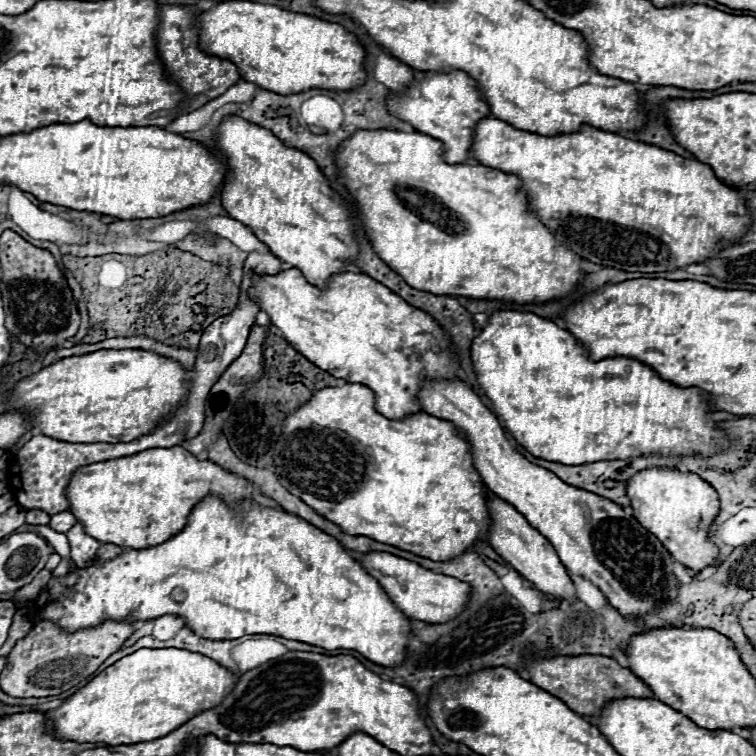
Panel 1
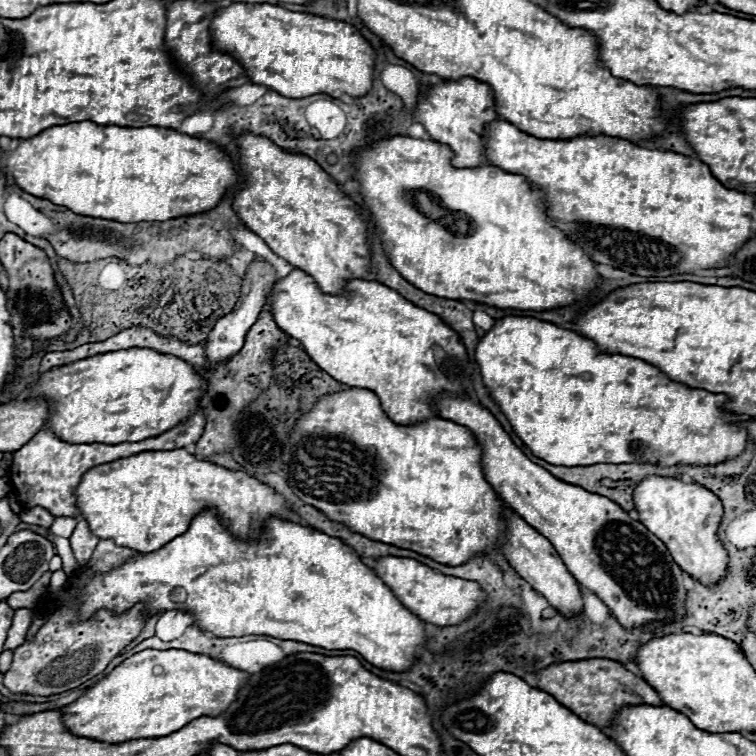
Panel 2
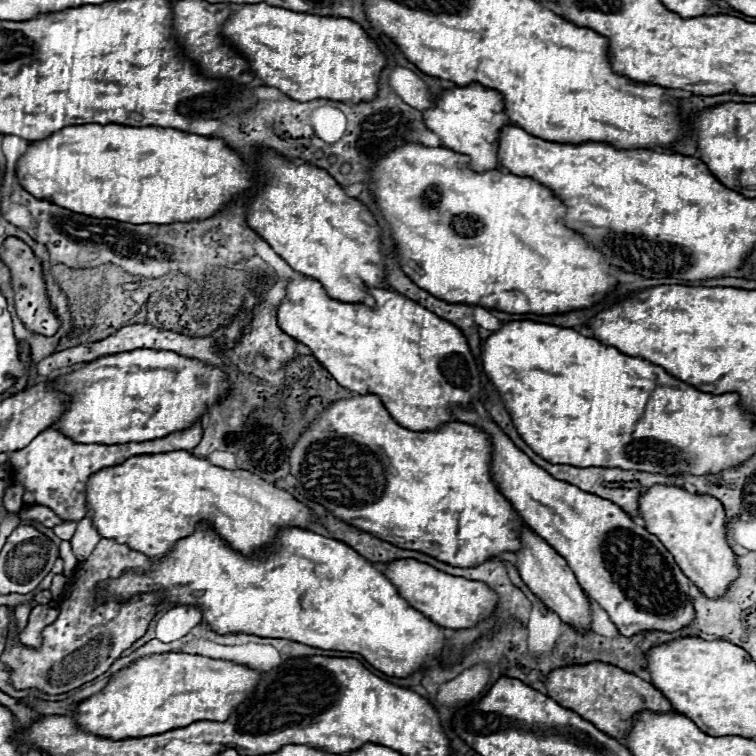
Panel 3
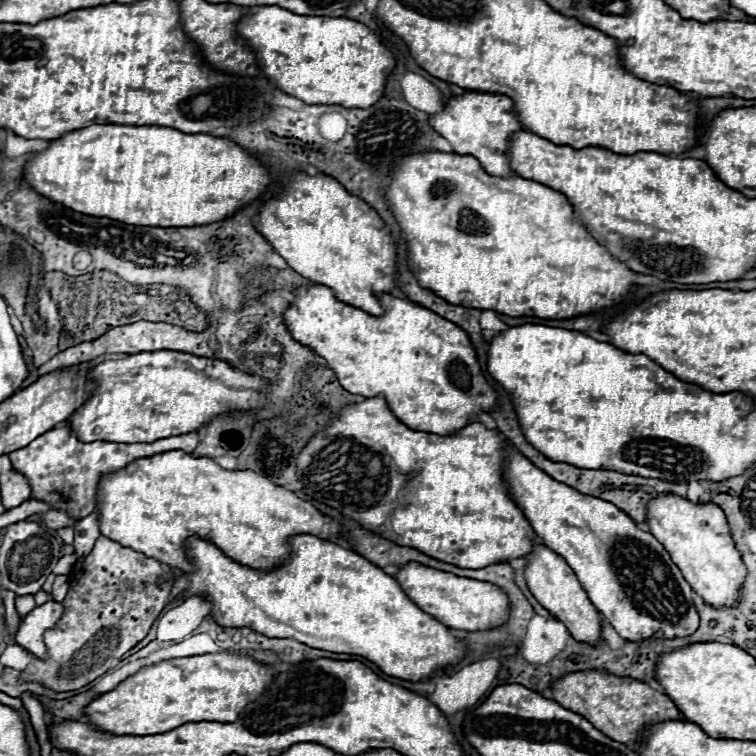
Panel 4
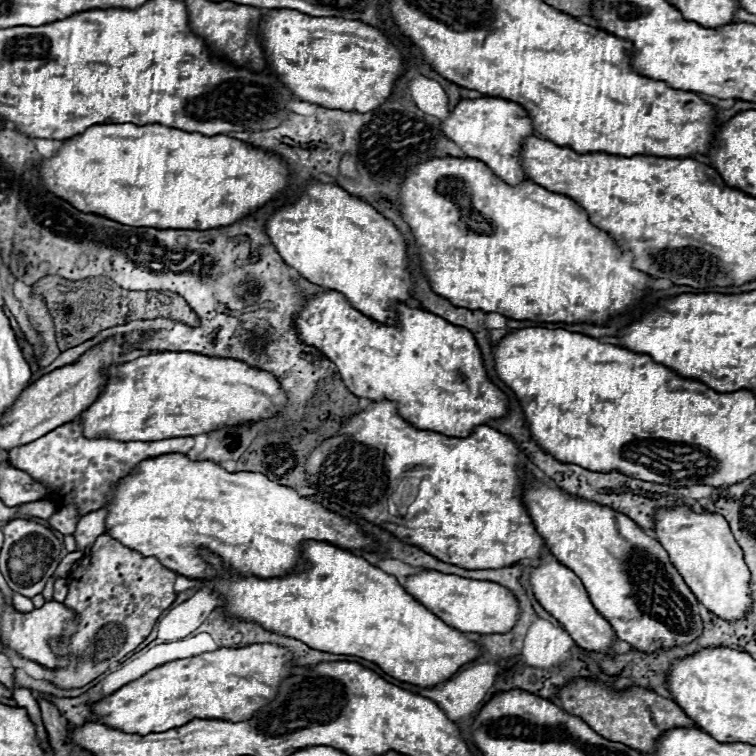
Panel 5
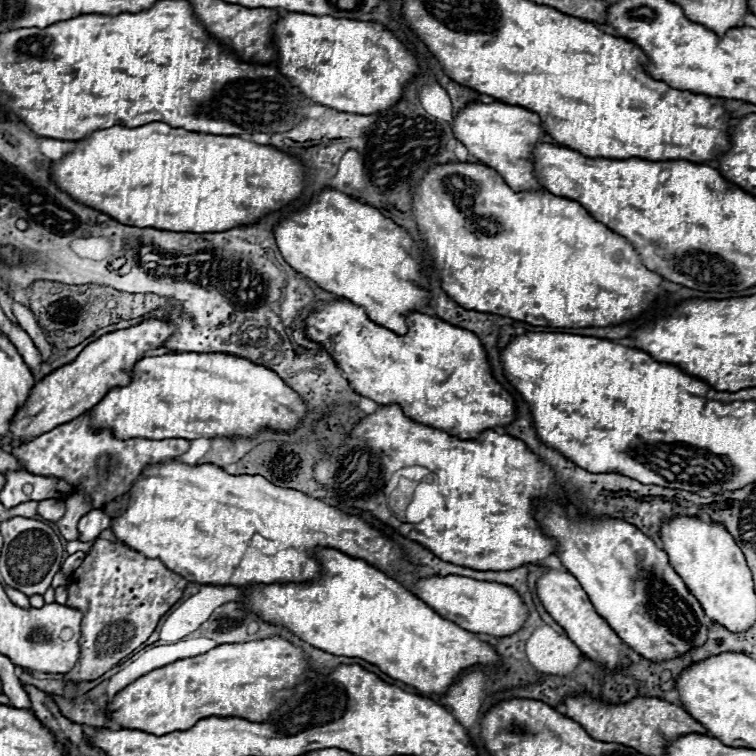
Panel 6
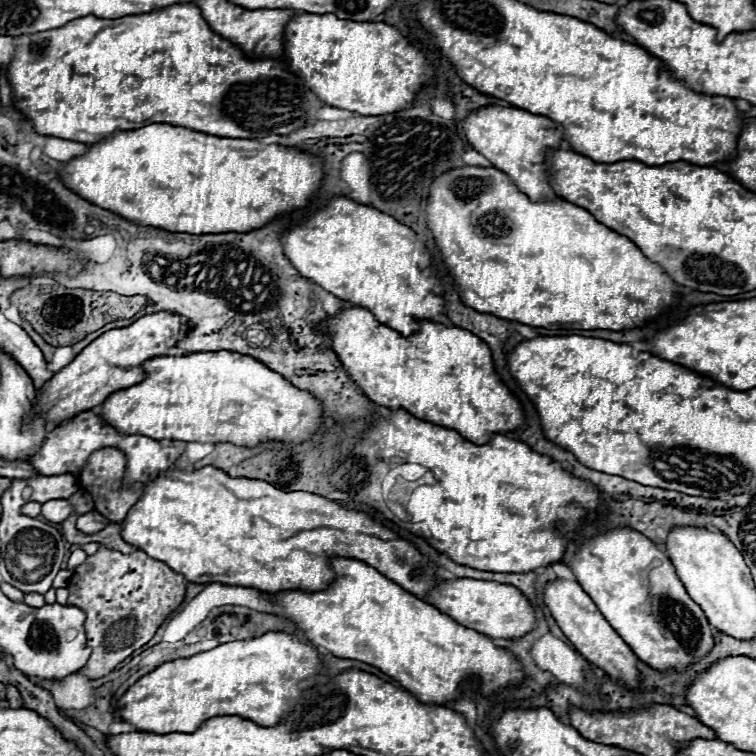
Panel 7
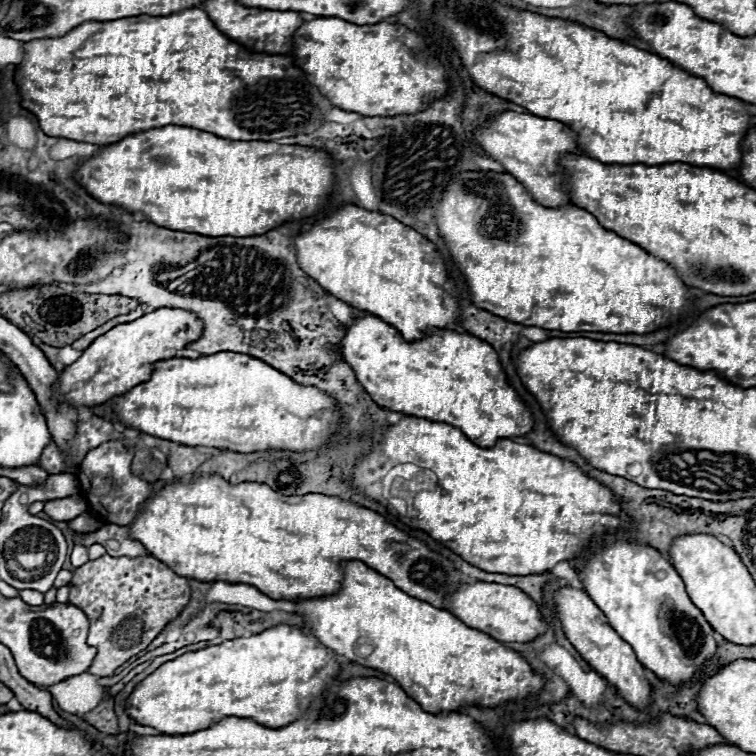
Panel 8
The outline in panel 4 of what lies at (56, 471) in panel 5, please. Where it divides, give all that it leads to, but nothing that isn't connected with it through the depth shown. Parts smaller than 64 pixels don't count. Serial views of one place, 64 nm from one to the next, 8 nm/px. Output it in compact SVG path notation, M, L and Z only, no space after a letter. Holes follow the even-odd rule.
M52 428L32 440L32 444L10 452L12 468L28 478L32 498L46 502L54 510L66 512L70 518L84 518L96 510L96 484L102 474L116 472L136 458L154 456L170 450L192 452L198 446L198 432L184 436L168 436L152 444L116 444L116 442L80 442L70 428Z

